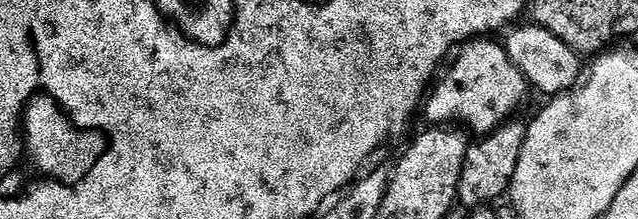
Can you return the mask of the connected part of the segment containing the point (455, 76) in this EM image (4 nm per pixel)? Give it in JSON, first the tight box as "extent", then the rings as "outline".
{"extent":[439,37,529,137],"outline":[[[475,37],[460,46],[459,55],[455,55],[450,62],[449,73],[442,78],[443,82],[451,85],[451,89],[439,97],[446,114],[451,119],[461,117],[470,123],[479,137],[497,129],[509,117],[508,113],[516,109],[526,89],[529,89],[528,80],[511,62],[504,46],[493,41],[487,37]]]}

